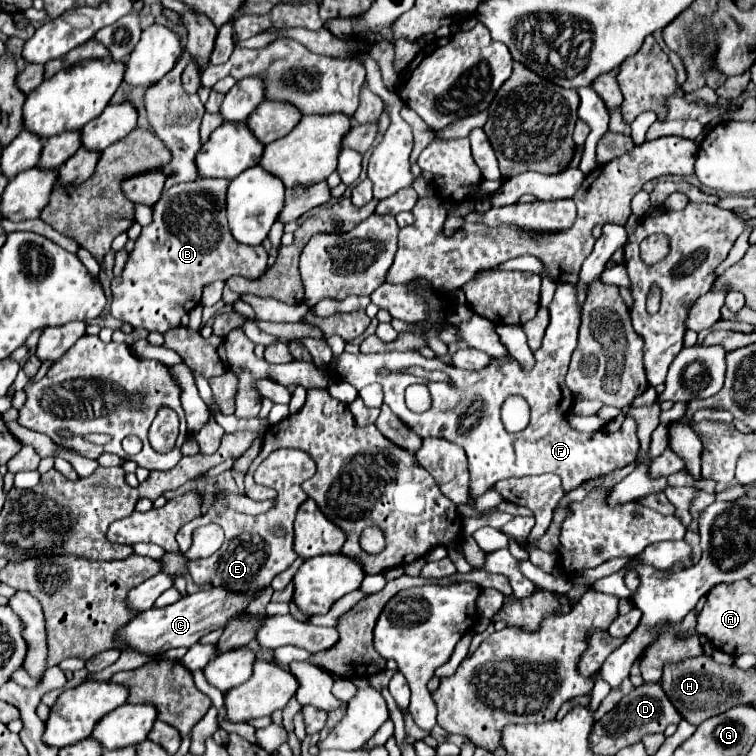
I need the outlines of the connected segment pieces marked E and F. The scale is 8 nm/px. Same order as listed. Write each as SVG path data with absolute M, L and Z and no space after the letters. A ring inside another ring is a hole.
M280 448L280 450L272 452L258 466L254 474L257 484L276 488L278 496L276 496L276 506L272 510L268 510L266 514L260 514L260 516L246 516L246 514L234 512L224 502L216 502L204 516L194 518L186 526L182 526L180 532L176 534L176 542L178 542L180 550L190 548L192 532L204 524L210 524L210 522L220 524L226 532L226 540L220 546L220 550L216 550L212 556L208 556L204 560L194 560L194 562L186 564L188 574L192 576L194 584L200 588L220 586L220 588L226 588L228 592L250 592L250 590L260 590L260 588L270 586L272 578L278 576L280 572L284 572L298 558L292 550L292 538L294 538L292 522L294 522L298 506L308 498L306 492L302 490L302 482L306 478L310 478L314 474L314 470L316 470L314 460L306 452Z
M558 284L554 300L550 304L550 324L546 328L546 336L542 346L534 352L536 364L530 372L522 370L514 358L496 358L478 372L458 370L456 366L442 364L440 358L428 360L422 354L414 352L382 352L382 354L348 354L344 352L338 360L338 376L350 382L356 390L378 382L384 388L384 402L390 410L422 440L424 438L444 438L464 448L468 456L470 468L470 494L474 498L492 490L498 480L510 476L530 476L542 472L554 472L562 478L564 486L570 490L580 484L622 468L638 456L640 441L638 439L638 424L632 416L626 418L624 426L614 434L592 432L580 434L566 424L566 414L570 410L572 394L564 386L564 376L568 372L570 356L577 346L580 318L578 304L574 300L574 284ZM406 366L422 366L426 370L444 370L454 386L444 382L430 382L426 378L416 378L412 374L396 374L396 370ZM378 370L390 370L388 376L380 376ZM410 384L428 384L432 392L432 408L424 414L414 414L408 410L404 402L404 390ZM520 394L530 402L530 428L508 434L502 420L500 408L506 396Z

